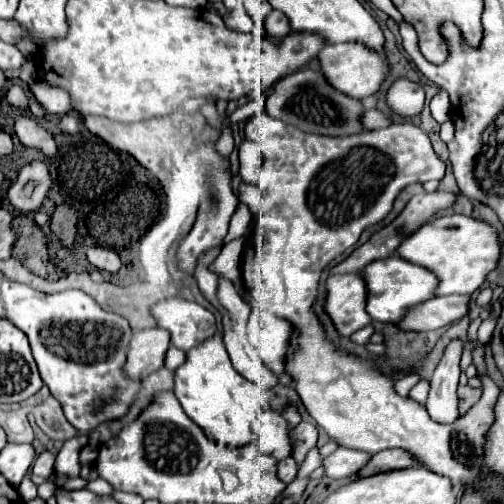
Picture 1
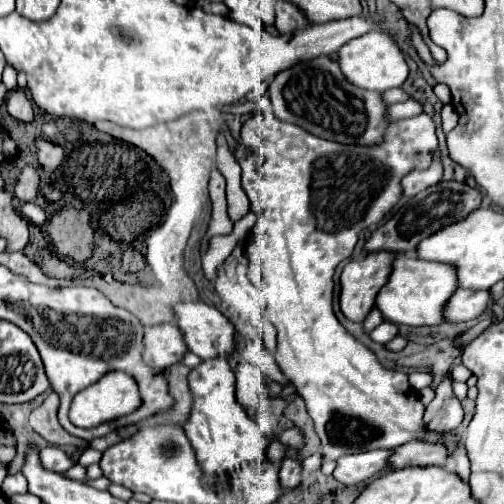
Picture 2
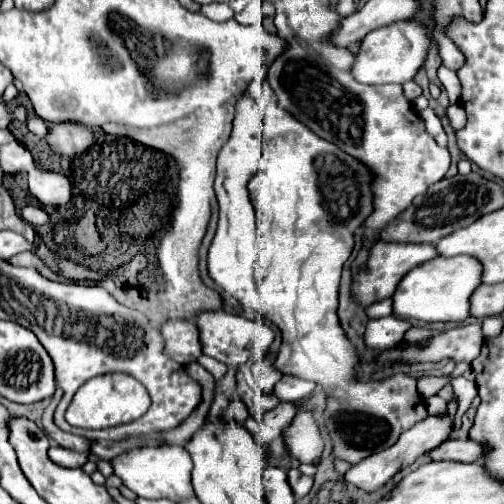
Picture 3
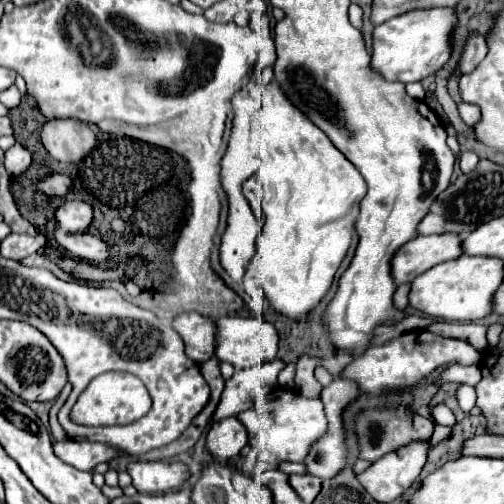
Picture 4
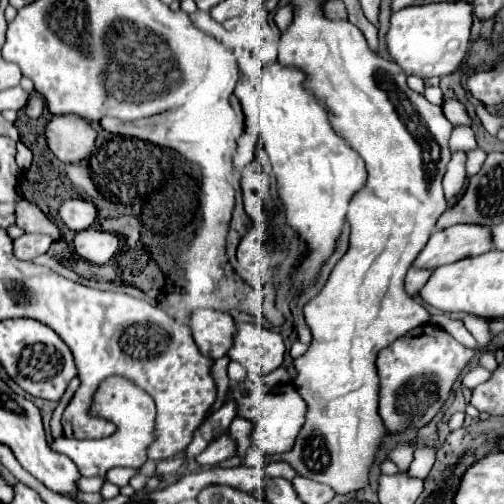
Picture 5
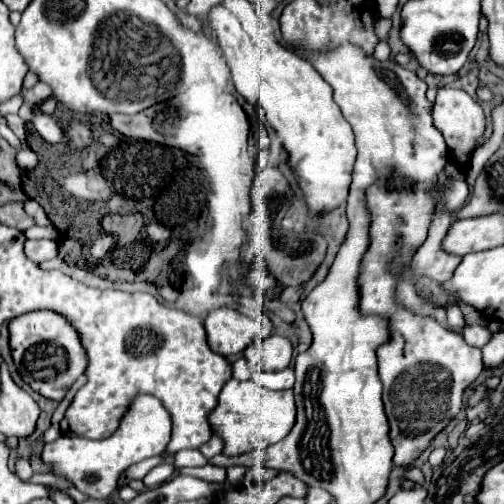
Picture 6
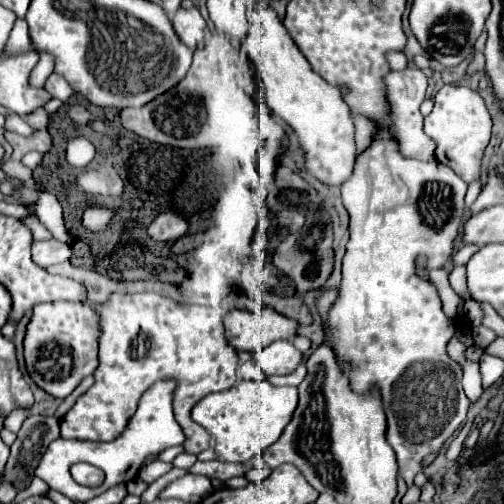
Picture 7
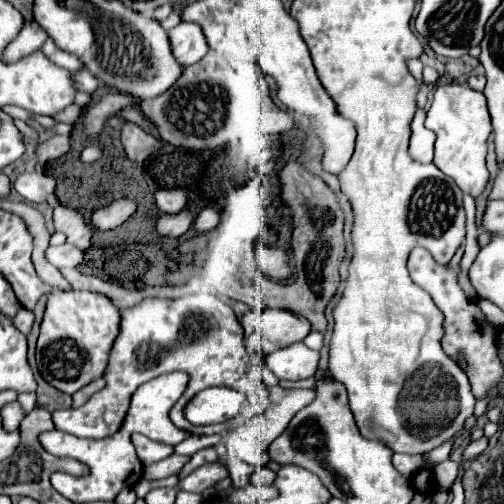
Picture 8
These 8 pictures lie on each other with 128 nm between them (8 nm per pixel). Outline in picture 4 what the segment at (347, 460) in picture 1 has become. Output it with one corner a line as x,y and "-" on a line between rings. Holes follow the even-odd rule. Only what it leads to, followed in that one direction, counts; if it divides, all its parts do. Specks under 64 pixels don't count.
414,440
404,448
384,454
370,464
370,468
358,474
358,480
378,502
392,502
414,482
414,478
418,478
428,450
428,440

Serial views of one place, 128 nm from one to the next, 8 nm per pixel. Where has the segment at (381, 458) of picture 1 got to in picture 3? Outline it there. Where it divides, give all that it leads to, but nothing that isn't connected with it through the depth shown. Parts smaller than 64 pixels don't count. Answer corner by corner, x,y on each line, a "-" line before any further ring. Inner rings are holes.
446,440
438,444
436,448
428,450
426,456
436,462
436,460
452,460
452,462
478,462
482,460
484,446
472,442
472,440

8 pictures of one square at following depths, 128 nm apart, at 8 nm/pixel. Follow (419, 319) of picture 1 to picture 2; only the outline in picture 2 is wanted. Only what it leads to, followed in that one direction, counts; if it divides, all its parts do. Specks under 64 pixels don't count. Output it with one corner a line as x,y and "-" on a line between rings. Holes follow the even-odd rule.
456,290
452,294
452,300
448,300
448,304
444,304
444,322
468,322
478,318
484,308
486,302
490,300
490,292
488,290

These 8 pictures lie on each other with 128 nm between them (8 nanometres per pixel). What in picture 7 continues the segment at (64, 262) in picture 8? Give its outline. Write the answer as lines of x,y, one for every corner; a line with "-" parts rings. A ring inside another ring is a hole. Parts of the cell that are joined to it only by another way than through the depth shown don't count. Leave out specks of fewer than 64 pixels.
54,238
32,244
32,260
42,268
48,268
50,264
60,264
60,262
68,260
70,256
72,256
70,246
64,242
58,242

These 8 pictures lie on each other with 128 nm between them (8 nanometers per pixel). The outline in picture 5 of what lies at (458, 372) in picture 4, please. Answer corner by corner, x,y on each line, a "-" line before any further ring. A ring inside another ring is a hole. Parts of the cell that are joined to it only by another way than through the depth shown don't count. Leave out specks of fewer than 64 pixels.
474,366
474,368
470,368
466,374
464,374
464,378
462,378
462,386
466,386
466,388
476,388
478,384
482,384
482,382
486,382
490,378
490,370
486,370
486,368
480,368
480,366

